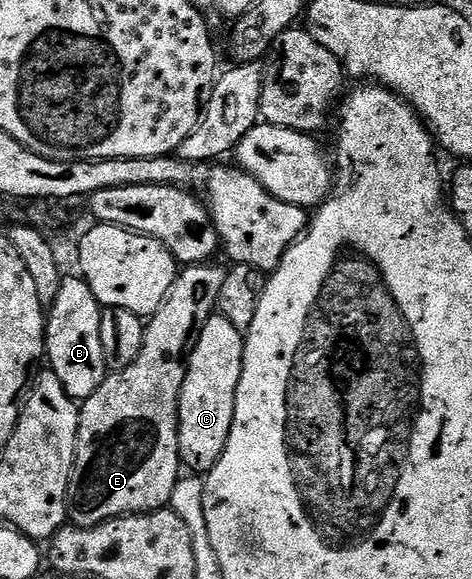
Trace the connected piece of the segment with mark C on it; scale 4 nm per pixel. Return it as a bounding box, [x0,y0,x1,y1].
[177,312,245,474]

